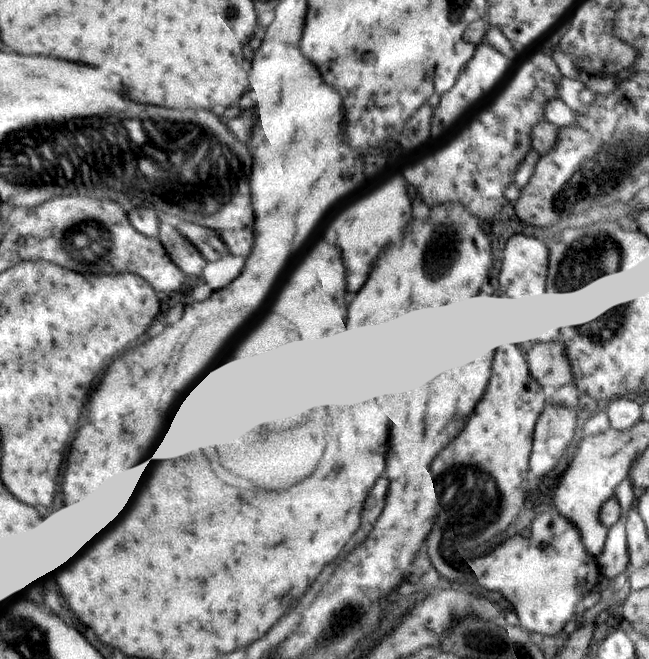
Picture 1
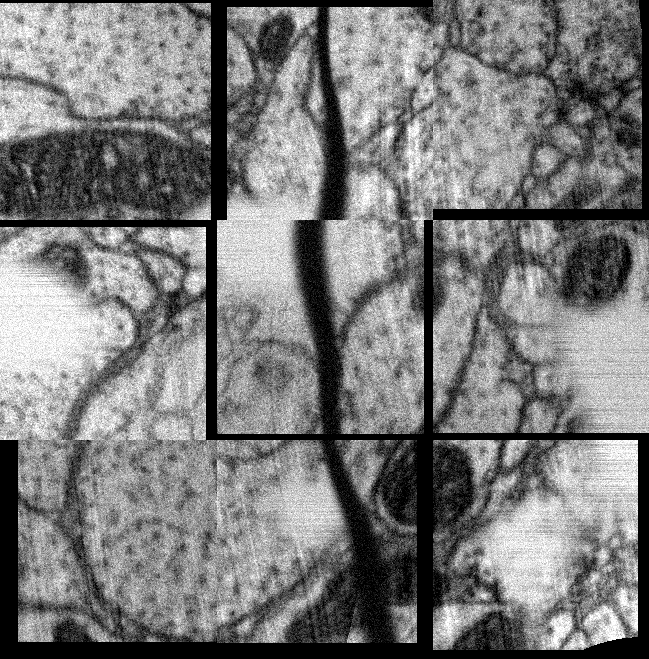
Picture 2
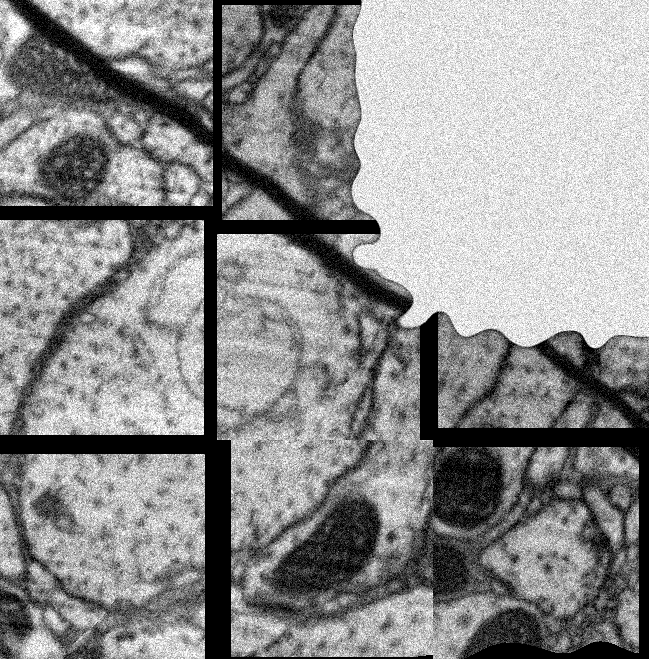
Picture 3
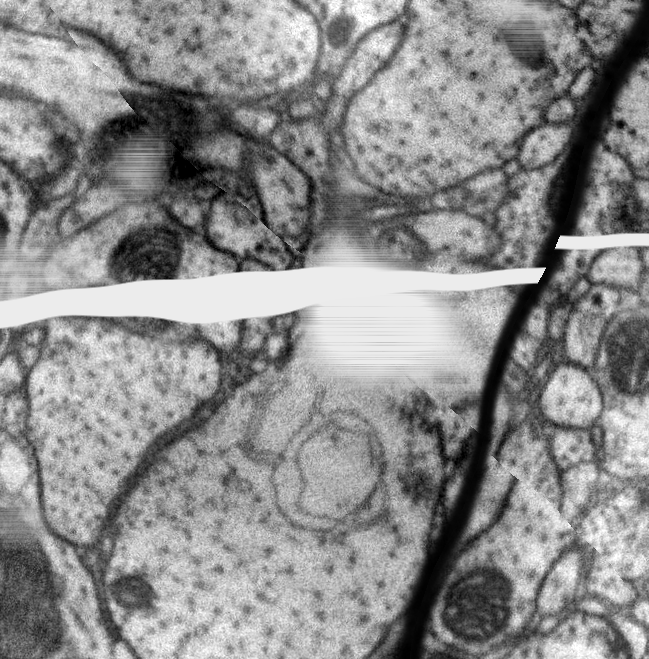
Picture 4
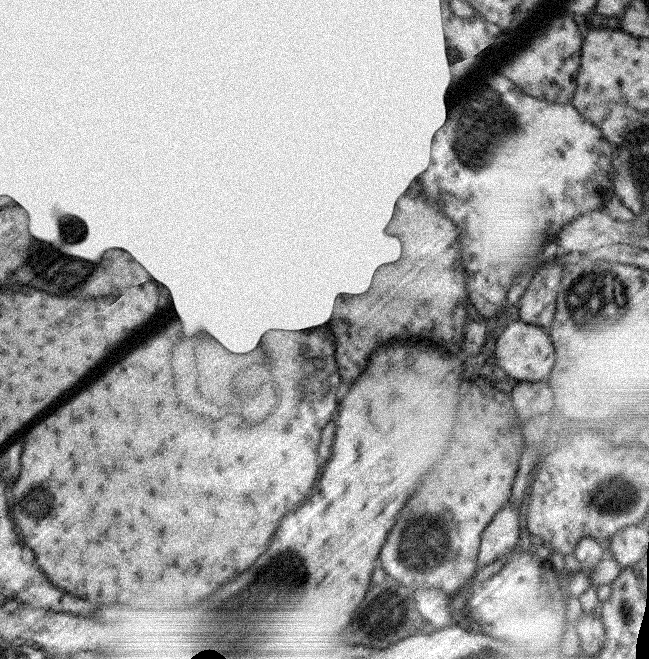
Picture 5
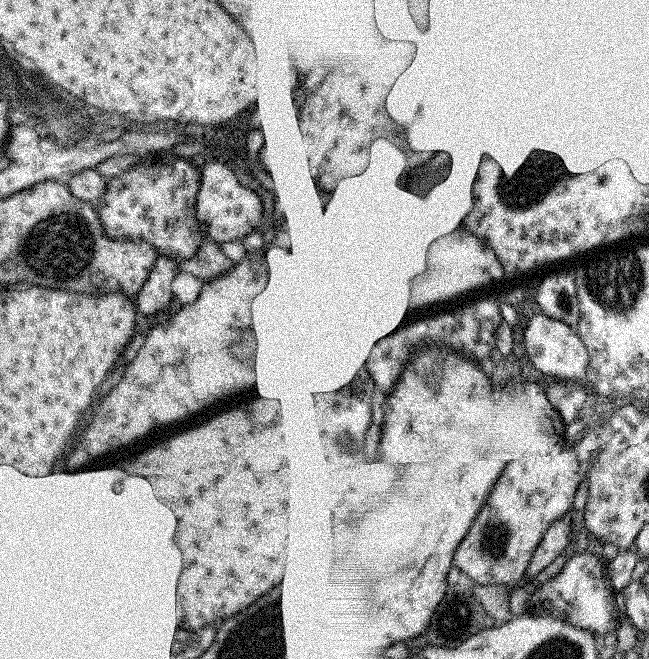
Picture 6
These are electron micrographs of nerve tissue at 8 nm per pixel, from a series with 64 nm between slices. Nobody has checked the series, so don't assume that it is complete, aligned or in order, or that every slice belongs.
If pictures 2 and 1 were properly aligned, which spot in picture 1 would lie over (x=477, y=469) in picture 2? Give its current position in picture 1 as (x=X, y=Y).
(x=502, y=494)

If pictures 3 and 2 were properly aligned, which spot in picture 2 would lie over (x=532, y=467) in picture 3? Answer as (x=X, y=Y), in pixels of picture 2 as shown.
(x=500, y=469)

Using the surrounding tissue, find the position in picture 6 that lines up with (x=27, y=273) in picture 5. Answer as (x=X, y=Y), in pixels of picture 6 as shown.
(x=22, y=267)

